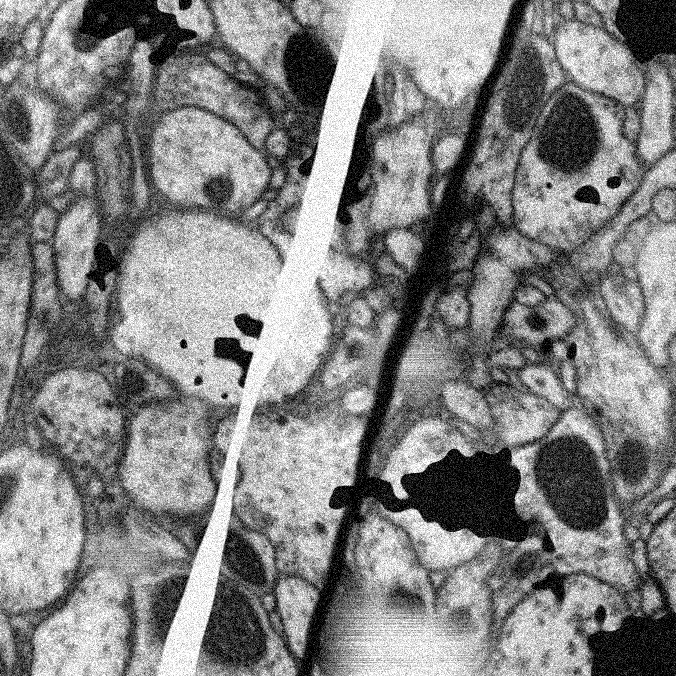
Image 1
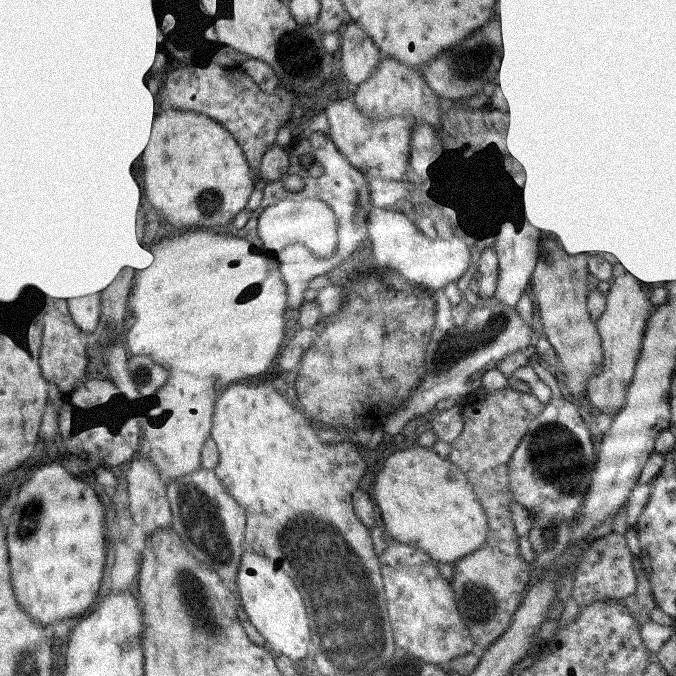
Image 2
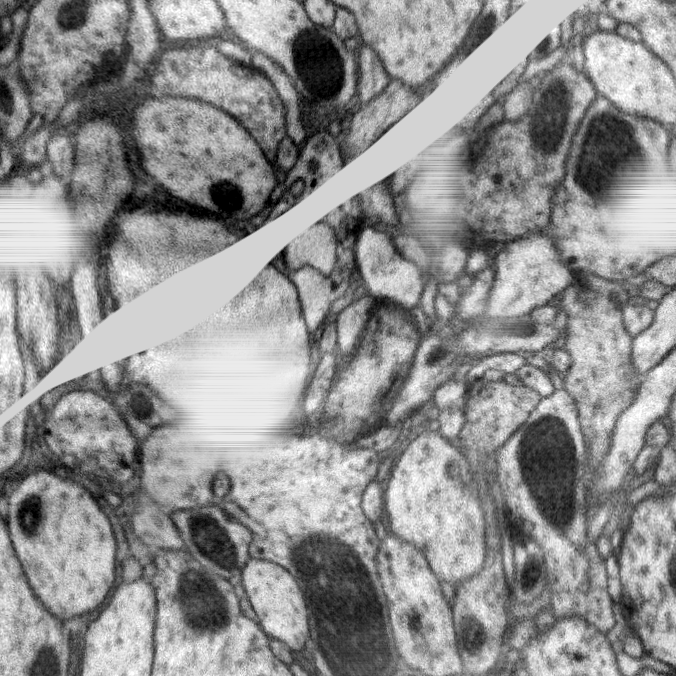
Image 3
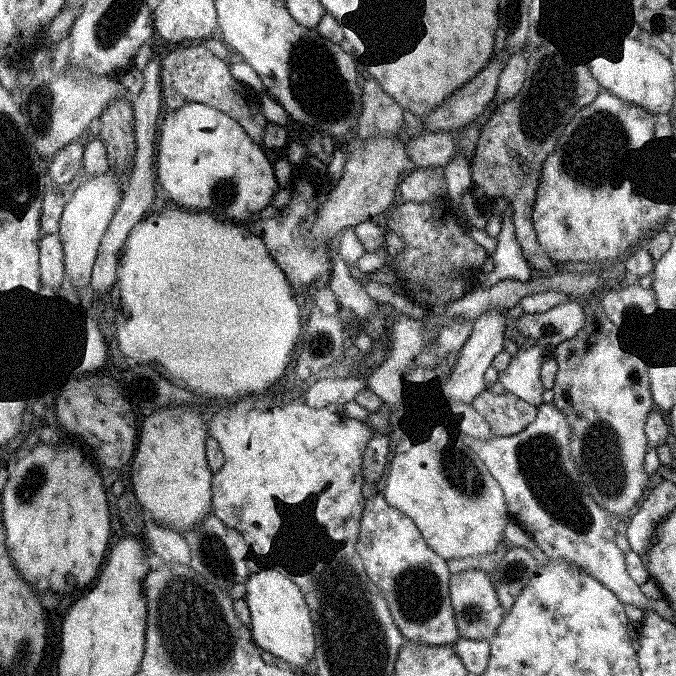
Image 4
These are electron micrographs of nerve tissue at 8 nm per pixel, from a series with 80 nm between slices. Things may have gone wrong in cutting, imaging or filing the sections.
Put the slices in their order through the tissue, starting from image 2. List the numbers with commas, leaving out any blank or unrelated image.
2, 3, 1, 4

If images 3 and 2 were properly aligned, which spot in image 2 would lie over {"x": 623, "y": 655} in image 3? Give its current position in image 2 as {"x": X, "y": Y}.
{"x": 652, "y": 619}

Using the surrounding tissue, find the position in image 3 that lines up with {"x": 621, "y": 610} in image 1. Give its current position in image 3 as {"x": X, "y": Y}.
{"x": 608, "y": 649}

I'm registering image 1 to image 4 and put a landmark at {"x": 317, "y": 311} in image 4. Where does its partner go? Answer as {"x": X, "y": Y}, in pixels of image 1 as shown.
{"x": 352, "y": 318}

